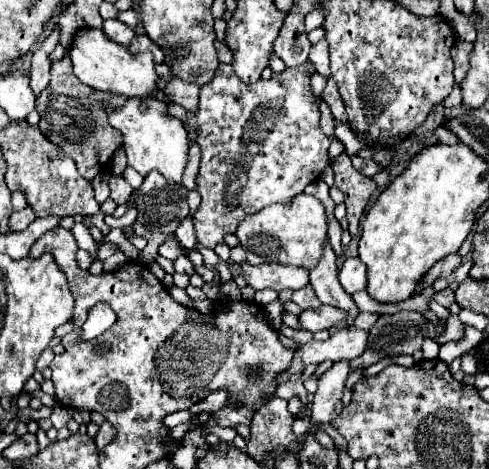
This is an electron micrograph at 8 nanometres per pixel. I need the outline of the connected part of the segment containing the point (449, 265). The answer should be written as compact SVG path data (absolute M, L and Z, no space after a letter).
M452 253L452 255L440 259L440 261L432 267L432 273L428 275L428 281L424 281L424 285L430 287L438 277L450 277L460 265L462 265L462 255L460 255L460 253Z

